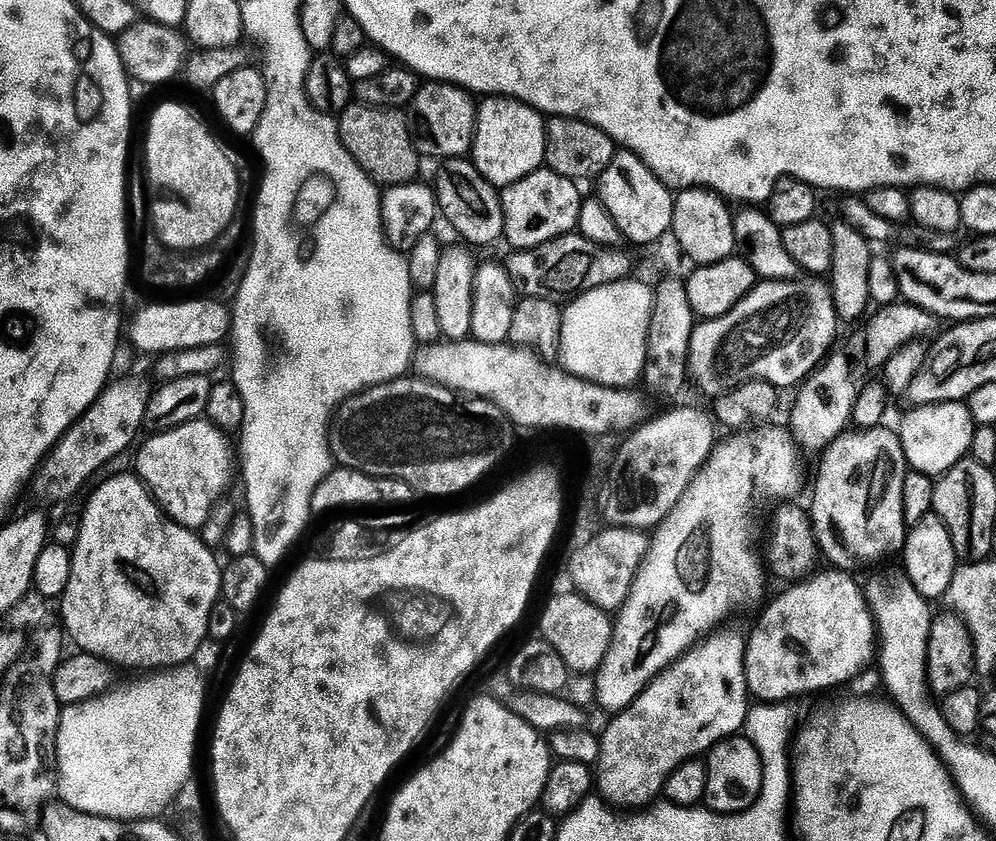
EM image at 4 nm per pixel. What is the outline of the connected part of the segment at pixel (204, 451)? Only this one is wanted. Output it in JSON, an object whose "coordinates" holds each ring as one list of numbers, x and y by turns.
{"coordinates":[[204,418,149,437,144,445,139,445,135,471,169,520,184,528,200,530,211,518,216,503,227,494,232,475,235,472,237,475,238,460,232,457,233,441,231,444,225,433]]}

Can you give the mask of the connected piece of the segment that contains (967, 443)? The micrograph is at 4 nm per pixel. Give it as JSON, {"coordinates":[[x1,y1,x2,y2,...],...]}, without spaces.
{"coordinates":[[967,403,931,404,925,408,913,407,911,411,898,425,902,450,911,471,939,478,971,453,978,425,972,421]]}

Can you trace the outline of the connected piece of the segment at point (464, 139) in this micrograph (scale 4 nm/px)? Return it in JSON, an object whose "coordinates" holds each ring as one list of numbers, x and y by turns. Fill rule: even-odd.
{"coordinates":[[421,83,417,87,416,96,410,105,410,116,414,121,416,135,416,151,424,158,428,158,428,156,440,156,439,158,467,157,476,140,477,111,477,101,455,83]]}

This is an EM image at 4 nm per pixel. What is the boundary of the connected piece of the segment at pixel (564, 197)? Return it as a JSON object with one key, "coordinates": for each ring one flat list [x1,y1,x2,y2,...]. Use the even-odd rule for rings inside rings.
{"coordinates":[[542,166,537,172,530,173,526,178,508,185,500,192,500,206,504,211,504,235,512,250,537,248,559,236,567,236,577,231,580,222,581,185,570,178,562,178,562,174,552,172,547,166]]}

